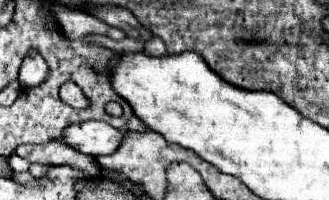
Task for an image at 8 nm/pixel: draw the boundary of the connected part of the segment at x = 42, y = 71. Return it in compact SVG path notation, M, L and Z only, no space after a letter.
M35 51L27 55L19 69L19 85L21 87L39 87L49 77L49 67L41 55Z

